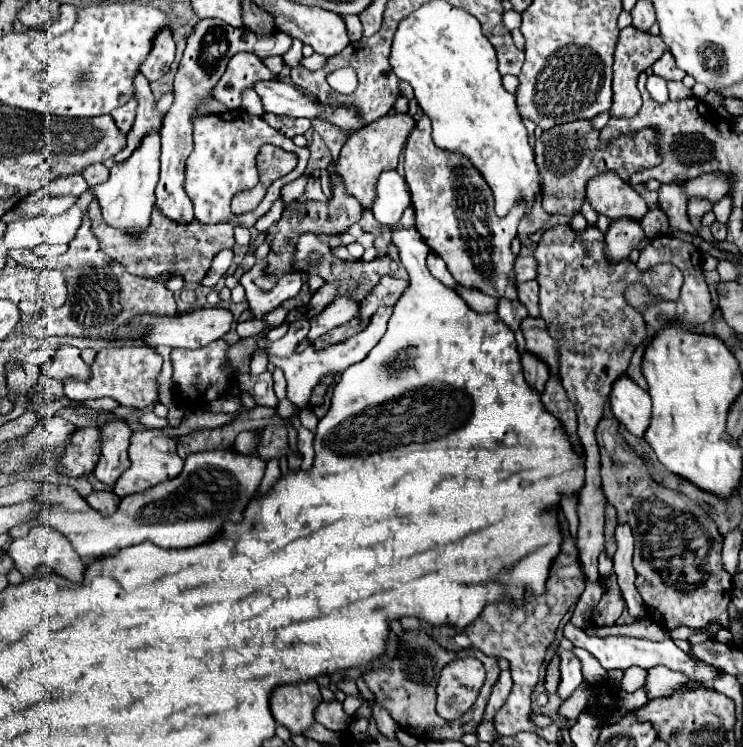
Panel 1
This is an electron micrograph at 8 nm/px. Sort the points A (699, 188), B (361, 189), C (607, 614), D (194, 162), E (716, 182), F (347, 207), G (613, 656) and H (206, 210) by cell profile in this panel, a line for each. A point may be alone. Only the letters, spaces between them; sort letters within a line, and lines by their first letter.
A E
B
C
D H
F
G

